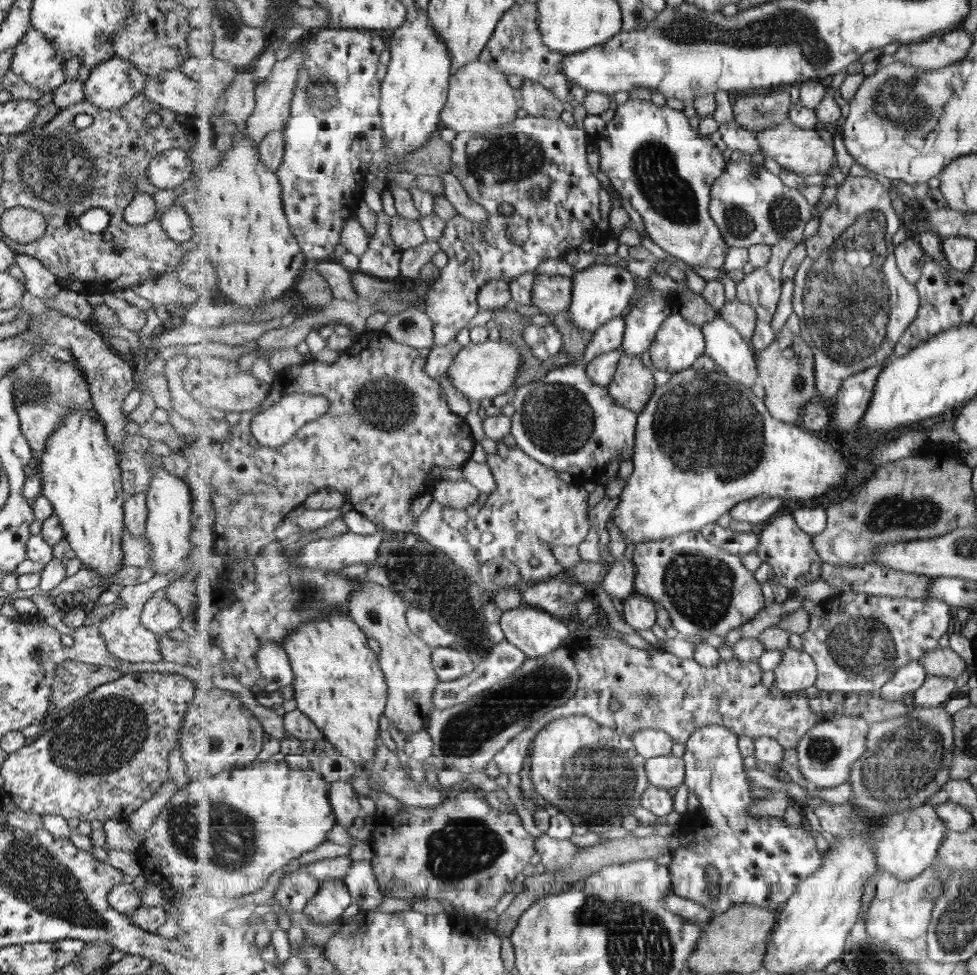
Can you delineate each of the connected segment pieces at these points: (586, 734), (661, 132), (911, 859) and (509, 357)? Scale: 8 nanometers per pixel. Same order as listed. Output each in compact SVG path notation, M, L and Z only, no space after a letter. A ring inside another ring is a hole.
M570 715L551 721L534 739L530 755L530 778L537 793L547 805L565 814L573 825L615 824L615 818L633 815L643 805L643 793L651 780L647 776L647 757L639 755L632 736L608 729L586 715Z
M633 98L617 106L614 117L605 124L599 137L599 169L609 176L620 197L639 213L649 239L687 265L723 268L731 247L710 214L715 181L729 167L723 151L695 130L682 110Z
M923 804L919 808L909 808L907 812L897 812L874 826L872 840L876 848L876 862L881 872L890 872L901 880L913 880L925 872L938 858L948 828L937 808Z
M489 340L485 343L470 342L458 352L452 365L448 368L447 374L456 390L461 392L469 401L477 402L477 400L485 400L485 398L495 398L499 394L511 397L511 390L515 386L521 365L521 354L515 345L506 344L499 340L495 342Z

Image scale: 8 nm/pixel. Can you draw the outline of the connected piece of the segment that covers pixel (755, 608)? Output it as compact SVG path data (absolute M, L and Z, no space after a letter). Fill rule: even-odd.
M687 532L674 537L663 538L661 540L648 540L641 544L637 544L633 550L634 565L638 568L636 574L636 593L648 596L654 599L657 603L664 605L664 608L669 612L672 626L682 635L691 636L694 634L700 634L701 637L706 637L708 634L714 634L715 636L727 636L729 630L733 628L742 627L743 624L753 620L763 609L765 609L765 596L763 596L763 590L761 590L761 584L759 580L755 578L755 574L750 572L743 566L741 562L741 555L736 555L731 549L723 546L717 546L713 544L707 537L701 532Z

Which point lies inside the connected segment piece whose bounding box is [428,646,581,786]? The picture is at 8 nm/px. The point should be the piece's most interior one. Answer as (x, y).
(467, 737)

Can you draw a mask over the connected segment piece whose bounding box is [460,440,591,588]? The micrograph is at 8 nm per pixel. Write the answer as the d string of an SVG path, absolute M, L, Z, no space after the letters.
M498 440L496 448L495 454L487 453L487 463L498 482L498 489L489 495L479 512L470 518L468 525L460 531L461 534L467 537L473 548L477 548L479 554L483 550L503 550L505 556L509 556L521 569L524 583L520 588L553 576L562 576L563 566L553 556L553 546L575 546L587 538L591 528L588 519L589 492L582 487L582 484L573 485L572 482L563 482L557 471L531 458L518 445L509 447Z

